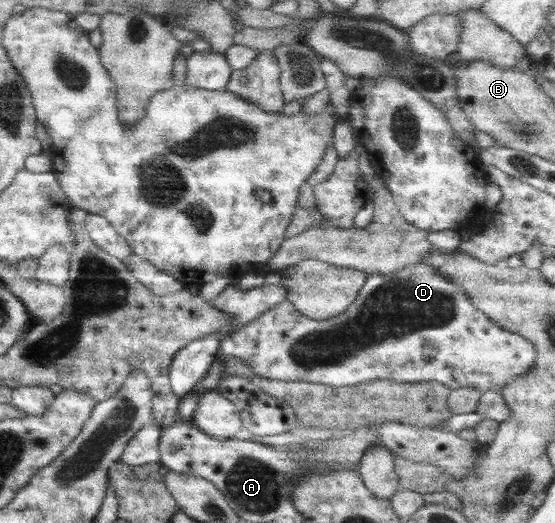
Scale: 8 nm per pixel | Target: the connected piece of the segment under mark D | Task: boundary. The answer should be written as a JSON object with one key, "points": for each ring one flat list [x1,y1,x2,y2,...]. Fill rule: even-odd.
{"points":[[423,263,389,275,369,275,353,304,331,319,312,320,301,315,291,302,280,302,244,328,222,338,219,348,219,361,223,356,240,358,255,374,269,380,305,381,335,387,356,386,367,381,437,381,451,391,471,388,483,394,493,390,499,396,515,377,533,368,537,358,532,342,501,329,469,301,469,295,461,287,441,275,435,266]]}

